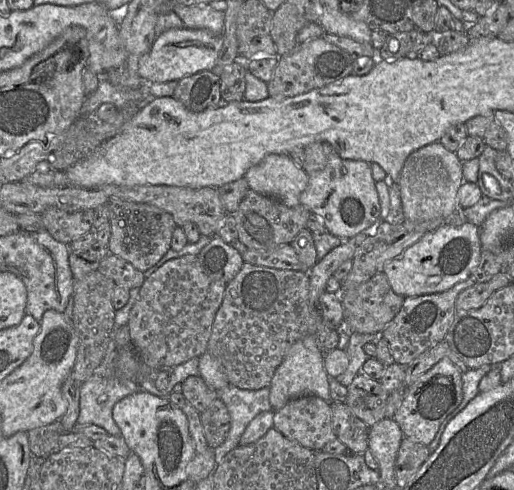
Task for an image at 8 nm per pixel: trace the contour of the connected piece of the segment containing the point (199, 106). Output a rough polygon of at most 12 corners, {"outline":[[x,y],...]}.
{"outline":[[212,70],[180,79],[173,97],[201,112],[221,101]]}

